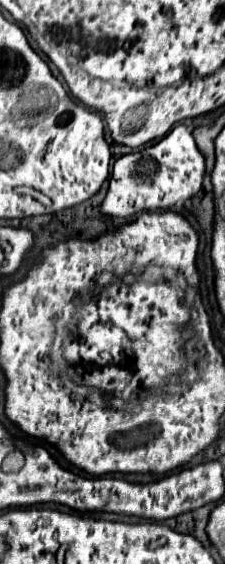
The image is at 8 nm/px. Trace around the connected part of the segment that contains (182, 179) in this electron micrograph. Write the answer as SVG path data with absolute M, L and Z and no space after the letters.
M179 123L159 143L123 155L115 161L109 179L109 189L99 207L99 213L105 217L127 219L141 211L177 209L183 201L191 199L201 189L203 171L203 155L199 153L191 131L183 123Z

